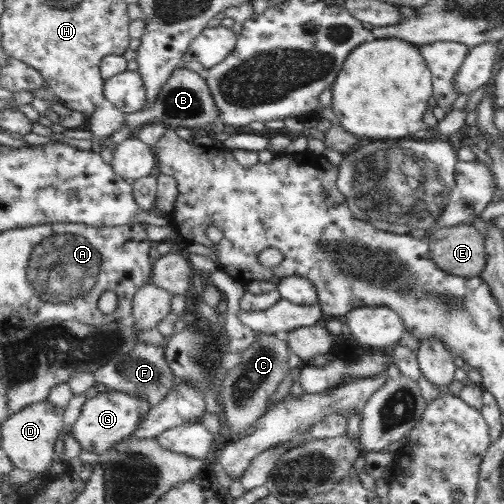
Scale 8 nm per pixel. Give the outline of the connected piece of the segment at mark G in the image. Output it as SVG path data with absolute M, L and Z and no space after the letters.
M109 388L93 398L86 399L70 435L75 437L83 450L99 456L108 455L109 450L113 450L140 428L140 424L148 416L151 407L149 400L143 397Z

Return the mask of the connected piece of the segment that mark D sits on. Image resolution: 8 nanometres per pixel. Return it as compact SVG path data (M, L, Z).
M49 399L35 403L13 413L2 423L1 449L8 456L14 468L35 472L38 476L47 476L55 460L55 444L61 438L65 428L63 409Z

